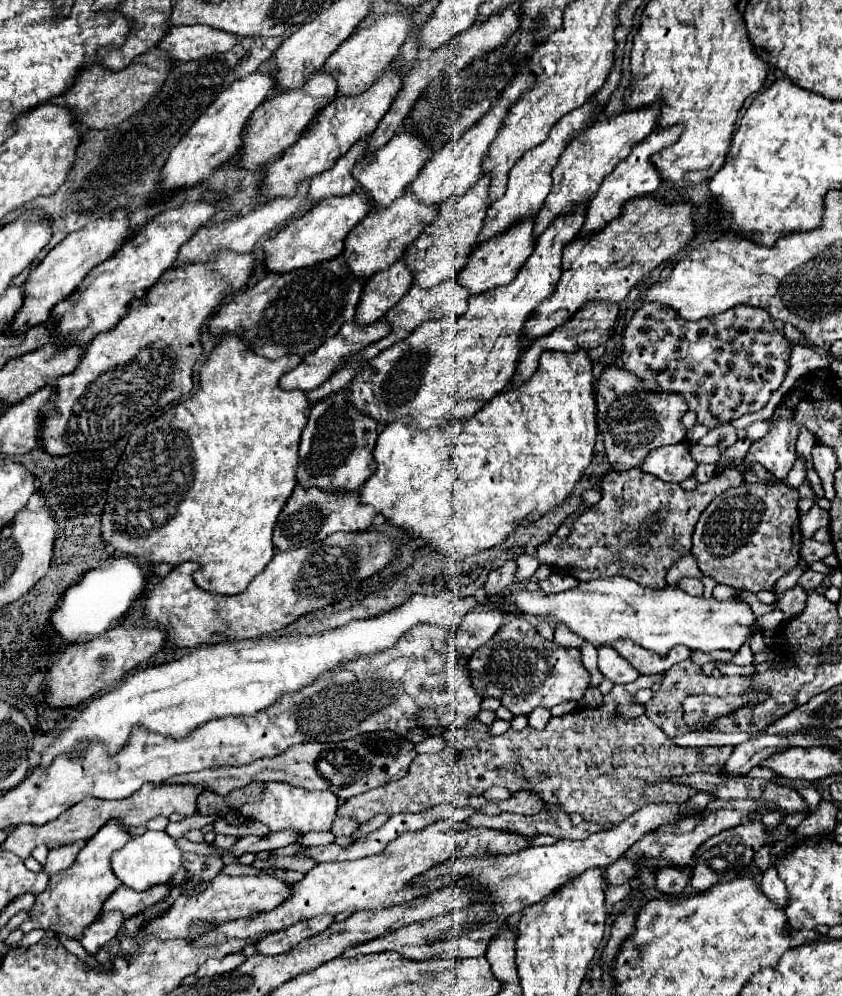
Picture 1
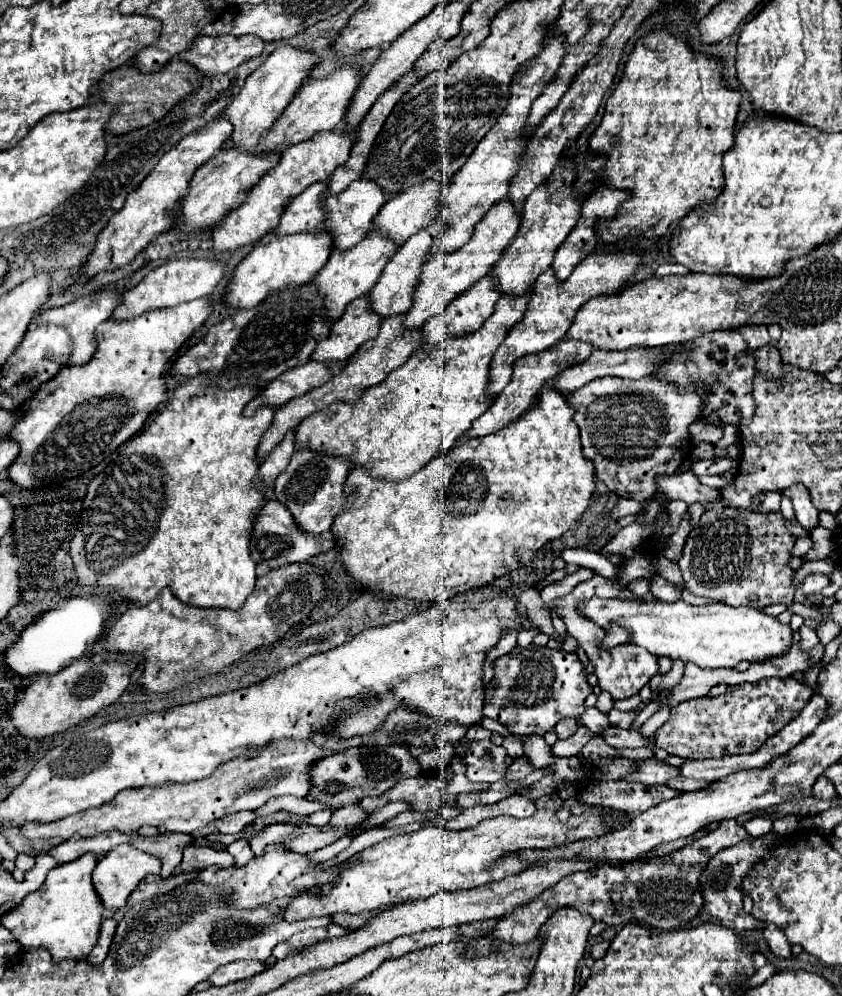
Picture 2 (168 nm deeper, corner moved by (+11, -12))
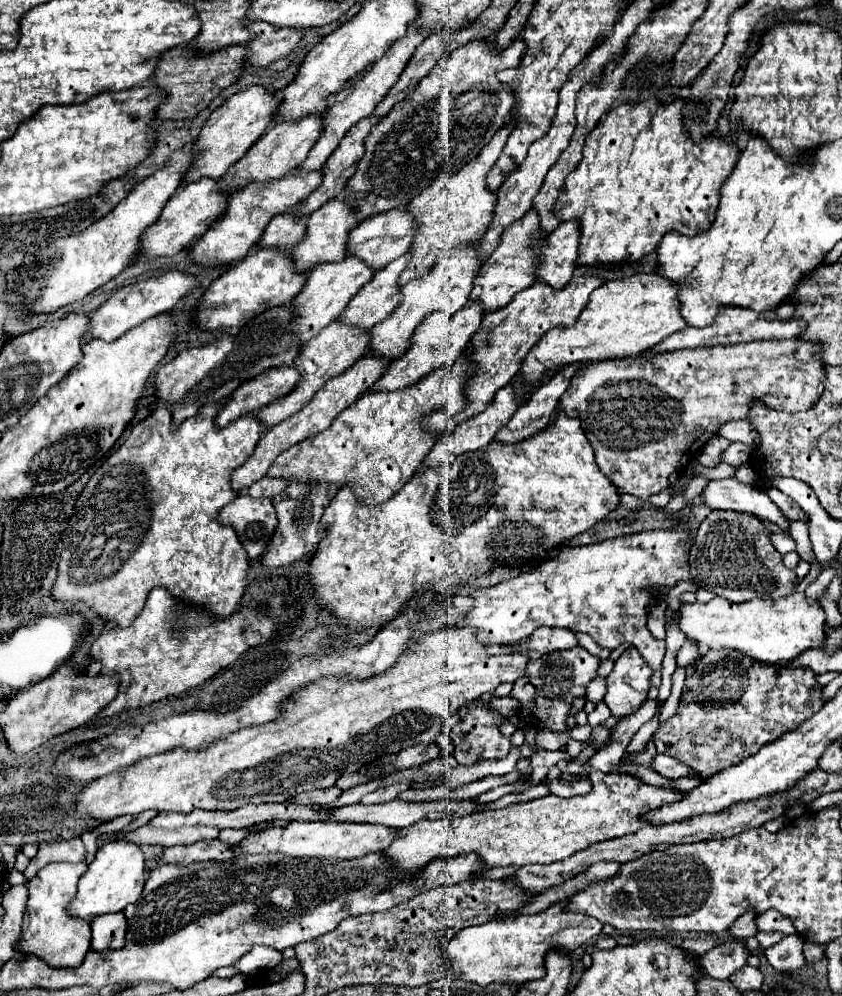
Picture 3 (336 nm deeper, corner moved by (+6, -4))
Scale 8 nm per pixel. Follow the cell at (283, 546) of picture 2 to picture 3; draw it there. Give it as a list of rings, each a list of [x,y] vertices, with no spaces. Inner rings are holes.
[[[241,495],[241,499],[237,497],[225,505],[217,521],[235,529],[249,559],[261,557],[277,527],[277,515],[271,499],[251,499],[249,495]]]

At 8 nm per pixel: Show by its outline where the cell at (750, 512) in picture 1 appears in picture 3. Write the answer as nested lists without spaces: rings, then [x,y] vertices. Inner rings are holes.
[[[713,511],[701,525],[691,545],[691,579],[711,593],[733,603],[753,597],[785,597],[793,593],[795,571],[783,565],[781,553],[769,545],[769,531],[749,513]]]

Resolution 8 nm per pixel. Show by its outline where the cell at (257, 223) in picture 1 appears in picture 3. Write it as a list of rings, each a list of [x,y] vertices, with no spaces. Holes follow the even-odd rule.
[[[169,271],[169,273],[159,273],[157,277],[151,277],[147,281],[139,281],[139,283],[133,283],[133,285],[117,289],[95,311],[95,315],[91,315],[89,329],[83,335],[83,343],[91,341],[91,339],[103,339],[103,341],[119,339],[129,329],[133,329],[133,327],[141,325],[143,321],[147,321],[151,317],[157,317],[157,315],[169,311],[171,307],[175,307],[175,303],[179,299],[183,299],[193,287],[195,287],[195,277],[179,273],[179,271]]]

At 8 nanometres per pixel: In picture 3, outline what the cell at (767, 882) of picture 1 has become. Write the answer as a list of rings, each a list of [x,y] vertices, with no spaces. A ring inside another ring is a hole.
[[[787,935],[781,943],[763,949],[763,955],[777,971],[793,971],[805,965],[803,939],[799,935]]]

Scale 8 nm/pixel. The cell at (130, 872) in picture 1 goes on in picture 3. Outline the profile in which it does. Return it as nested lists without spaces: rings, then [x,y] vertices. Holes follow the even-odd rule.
[[[127,841],[107,843],[103,845],[93,863],[87,867],[87,871],[79,879],[79,887],[71,903],[67,905],[69,917],[81,917],[81,919],[93,919],[97,915],[105,915],[109,911],[123,911],[129,903],[135,903],[141,897],[145,885],[145,859],[143,851]]]

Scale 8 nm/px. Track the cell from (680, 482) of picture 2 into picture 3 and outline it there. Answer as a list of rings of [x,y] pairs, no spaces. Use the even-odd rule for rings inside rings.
[[[723,479],[709,481],[701,495],[705,499],[705,505],[711,509],[751,513],[755,517],[761,517],[761,521],[769,521],[777,525],[781,531],[789,533],[791,521],[781,513],[781,509],[767,497],[767,493],[761,487],[745,485],[737,479]]]

